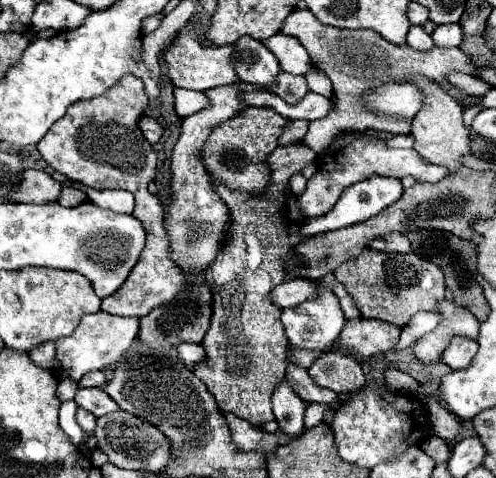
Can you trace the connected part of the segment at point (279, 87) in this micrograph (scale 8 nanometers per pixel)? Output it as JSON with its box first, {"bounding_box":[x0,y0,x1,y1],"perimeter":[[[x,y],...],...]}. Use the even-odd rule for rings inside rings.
{"bounding_box":[273,72,309,104],"perimeter":[[[281,72],[273,92],[277,96],[281,96],[287,104],[297,104],[303,100],[303,96],[309,92],[309,88],[307,88],[305,76],[293,76],[293,74]]]}

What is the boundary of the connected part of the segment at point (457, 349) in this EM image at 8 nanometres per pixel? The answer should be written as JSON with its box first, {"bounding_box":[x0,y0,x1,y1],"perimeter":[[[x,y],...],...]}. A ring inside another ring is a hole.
{"bounding_box":[443,338,479,370],"perimeter":[[[453,338],[449,350],[445,350],[443,362],[453,370],[465,370],[471,366],[471,360],[475,358],[477,350],[479,350],[477,342],[469,342],[467,338]]]}

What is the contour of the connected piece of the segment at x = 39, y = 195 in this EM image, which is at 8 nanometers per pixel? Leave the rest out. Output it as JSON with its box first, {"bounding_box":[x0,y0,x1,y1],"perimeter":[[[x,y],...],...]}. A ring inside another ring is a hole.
{"bounding_box":[7,170,61,204],"perimeter":[[[25,170],[17,190],[7,194],[7,202],[25,202],[25,204],[49,204],[57,202],[61,194],[61,184],[55,182],[43,170]]]}

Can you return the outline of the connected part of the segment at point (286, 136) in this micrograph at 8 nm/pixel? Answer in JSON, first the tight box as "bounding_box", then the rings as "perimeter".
{"bounding_box":[279,120,309,144],"perimeter":[[[293,120],[290,121],[285,128],[283,134],[279,136],[281,144],[295,144],[299,140],[303,140],[305,132],[308,131],[309,122],[306,120]]]}

